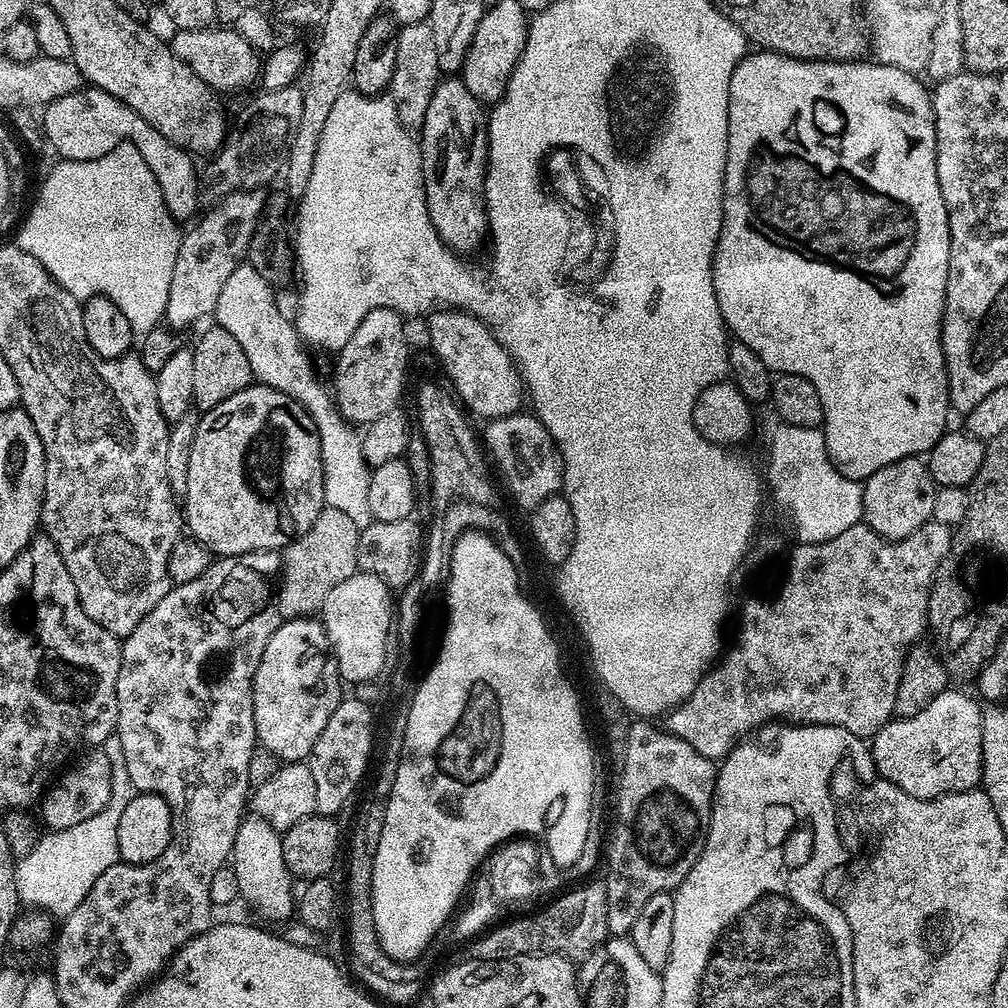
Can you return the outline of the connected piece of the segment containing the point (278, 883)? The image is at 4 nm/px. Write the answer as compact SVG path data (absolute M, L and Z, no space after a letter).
M252 814L241 819L238 834L234 838L234 846L230 857L230 867L238 877L238 890L243 903L257 908L264 916L272 920L284 920L294 912L294 877L288 871L286 858L282 854L282 836L261 816Z

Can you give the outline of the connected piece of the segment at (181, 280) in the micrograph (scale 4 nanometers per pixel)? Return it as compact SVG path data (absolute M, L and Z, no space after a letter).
M259 188L231 192L217 199L217 204L204 217L201 215L189 232L187 229L181 235L163 315L169 329L188 328L195 320L211 312L213 315L219 309L222 290L226 282L230 282L230 274L234 274L234 270L247 257L248 244L256 224L265 215L263 194Z

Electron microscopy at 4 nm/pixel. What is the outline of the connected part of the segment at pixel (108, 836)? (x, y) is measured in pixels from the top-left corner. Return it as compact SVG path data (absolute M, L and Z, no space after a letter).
M116 735L106 741L106 751L112 767L112 800L98 814L70 826L66 830L52 830L41 835L30 851L16 860L16 889L21 901L32 910L51 914L56 918L69 916L90 894L90 886L120 860L118 850L118 821L134 795L130 774L126 774L126 758L122 754L122 742Z

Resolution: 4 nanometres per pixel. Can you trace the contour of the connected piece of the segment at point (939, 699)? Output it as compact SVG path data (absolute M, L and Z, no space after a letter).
M945 690L935 696L930 706L926 706L926 710L918 710L918 714L889 720L871 737L870 747L879 779L888 780L919 800L933 800L939 796L948 796L951 792L969 792L981 783L984 775L982 708L966 693L952 691Z

